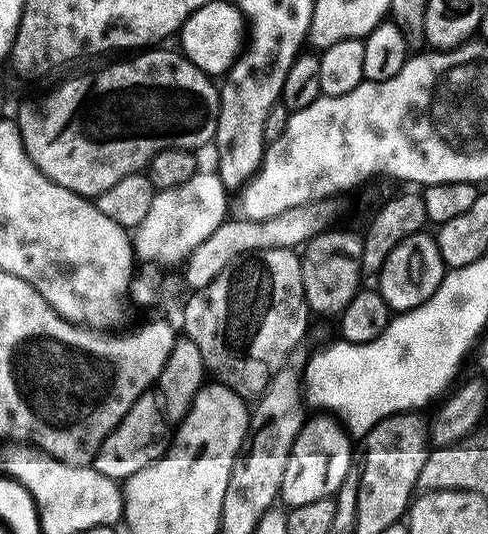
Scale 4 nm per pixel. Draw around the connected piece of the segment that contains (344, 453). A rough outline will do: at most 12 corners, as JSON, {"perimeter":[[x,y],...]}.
{"perimeter":[[307,417],[281,501],[337,495],[352,461],[337,417]]}

